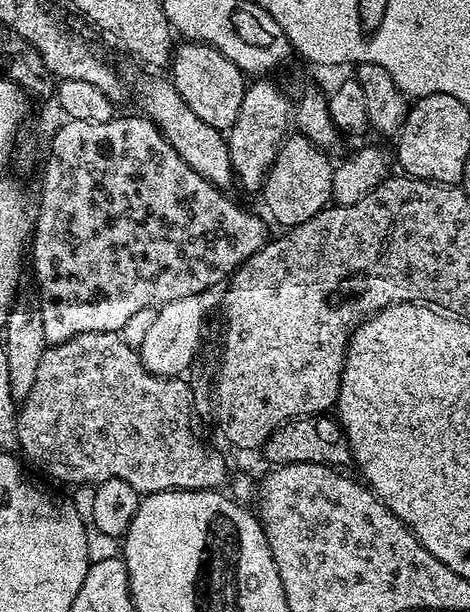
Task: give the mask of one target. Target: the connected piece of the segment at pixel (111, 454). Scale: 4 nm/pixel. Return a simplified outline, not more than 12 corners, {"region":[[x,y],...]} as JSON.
{"region":[[115,332],[44,349],[16,413],[47,475],[220,489],[181,378]]}

